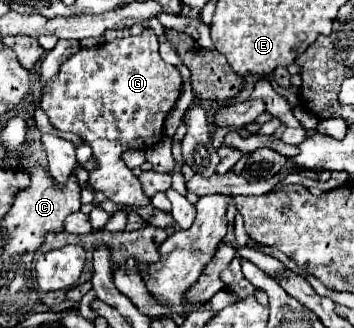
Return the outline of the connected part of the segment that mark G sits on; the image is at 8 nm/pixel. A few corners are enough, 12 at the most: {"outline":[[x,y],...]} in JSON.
{"outline":[[152,28],[78,50],[40,108],[92,146],[92,188],[150,198],[120,156],[162,140],[180,88]]}

